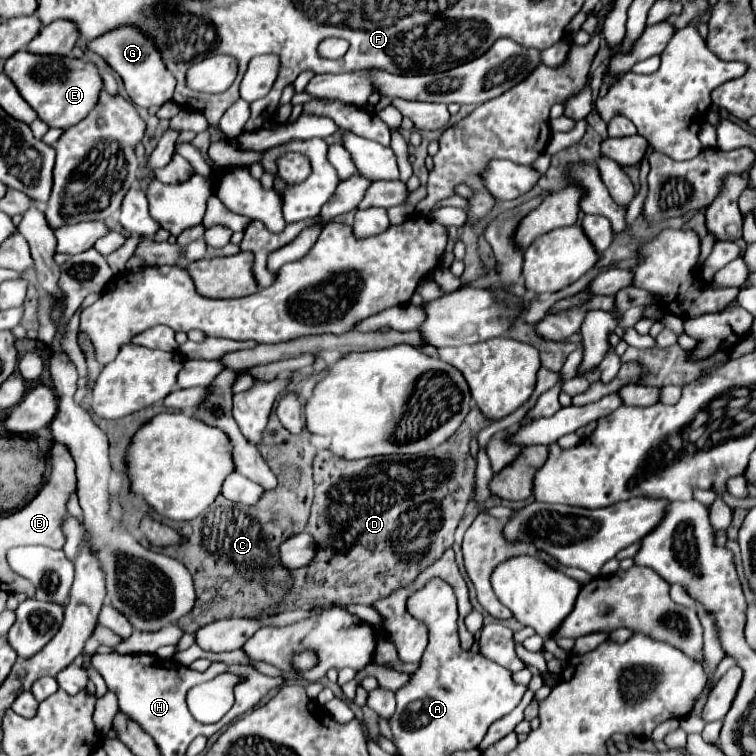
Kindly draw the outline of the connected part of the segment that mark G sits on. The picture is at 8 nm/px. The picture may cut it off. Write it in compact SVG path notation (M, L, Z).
M121 26L119 30L111 30L111 34L103 34L89 42L89 50L97 52L107 60L107 64L123 78L129 98L143 108L161 106L173 98L175 90L175 76L163 66L159 50L155 44L135 26Z

